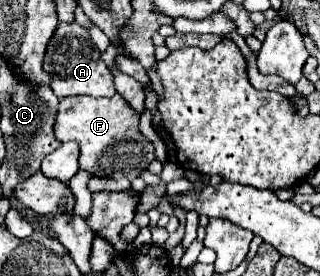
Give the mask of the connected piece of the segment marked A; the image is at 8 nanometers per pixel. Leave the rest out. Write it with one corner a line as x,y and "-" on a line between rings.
59,23
49,49
45,53
43,69
51,75
51,89
61,97
69,95
89,95
89,97
111,97
115,93
113,75
101,59
99,51
91,45
89,33
77,23

